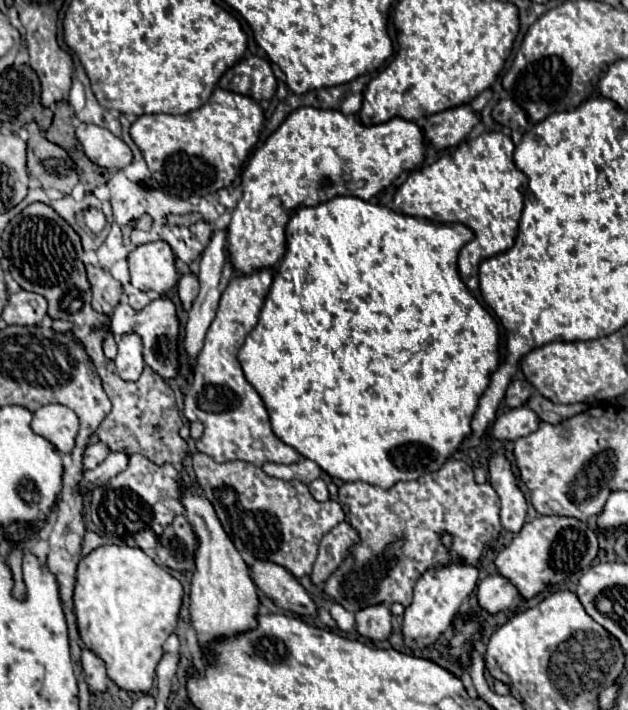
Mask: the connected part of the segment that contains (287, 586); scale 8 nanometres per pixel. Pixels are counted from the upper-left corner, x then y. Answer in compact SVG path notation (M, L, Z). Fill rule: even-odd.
M254 560L250 566L252 578L256 586L282 610L300 614L300 616L314 616L316 604L310 594L300 586L300 582L282 566L266 560Z

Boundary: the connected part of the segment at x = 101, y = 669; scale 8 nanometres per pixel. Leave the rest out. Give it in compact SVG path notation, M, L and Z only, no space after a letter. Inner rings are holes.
M88 648L82 650L82 668L84 668L84 674L86 674L86 682L90 686L90 690L100 690L104 692L110 678L106 676L106 666L104 662Z

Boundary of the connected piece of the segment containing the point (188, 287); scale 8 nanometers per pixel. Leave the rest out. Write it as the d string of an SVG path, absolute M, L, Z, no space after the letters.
M188 272L184 274L180 280L178 280L178 294L180 294L180 300L182 300L182 306L188 310L194 302L194 298L198 296L198 278L196 274Z

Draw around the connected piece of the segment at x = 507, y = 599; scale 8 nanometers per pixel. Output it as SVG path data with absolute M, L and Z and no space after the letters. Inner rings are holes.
M494 574L478 584L476 596L482 610L486 610L488 614L498 614L512 606L512 602L518 598L518 590L510 582L506 582L506 578Z

